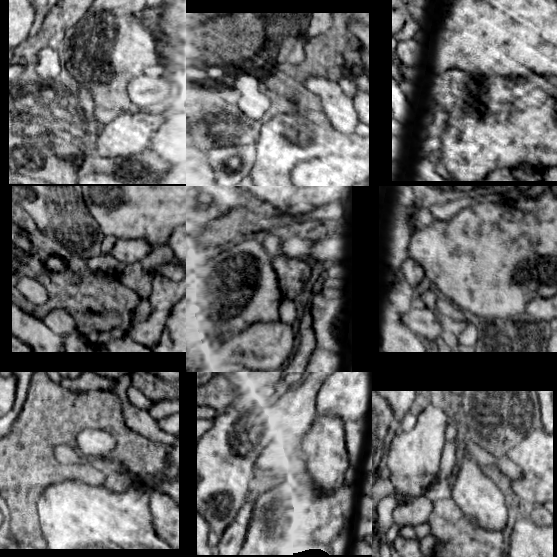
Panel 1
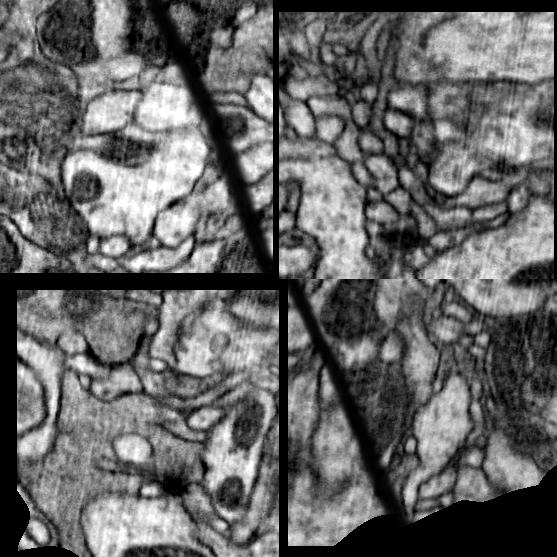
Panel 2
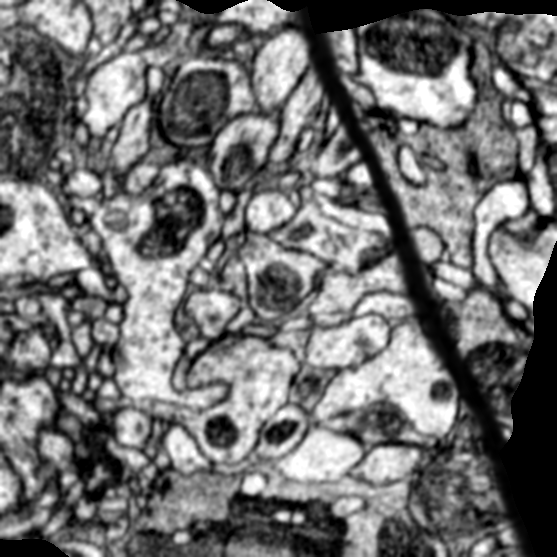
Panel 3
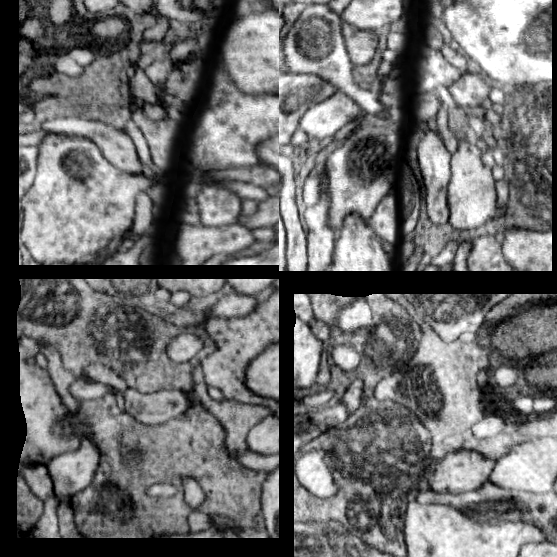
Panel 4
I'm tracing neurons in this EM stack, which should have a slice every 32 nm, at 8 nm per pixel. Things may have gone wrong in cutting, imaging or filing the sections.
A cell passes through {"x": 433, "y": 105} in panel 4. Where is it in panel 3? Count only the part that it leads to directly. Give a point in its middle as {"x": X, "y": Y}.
{"x": 136, "y": 178}

